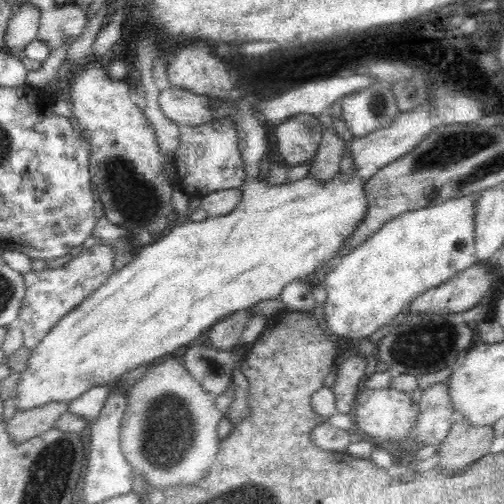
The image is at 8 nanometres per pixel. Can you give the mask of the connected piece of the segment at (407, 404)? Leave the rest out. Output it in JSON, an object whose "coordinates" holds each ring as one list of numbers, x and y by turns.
{"coordinates":[[365,388,357,394,351,415,354,417,355,430,380,445,382,440,404,442,414,424,419,421,417,420,418,411,418,405,412,401,412,393,406,394,393,388,378,388,378,390]]}

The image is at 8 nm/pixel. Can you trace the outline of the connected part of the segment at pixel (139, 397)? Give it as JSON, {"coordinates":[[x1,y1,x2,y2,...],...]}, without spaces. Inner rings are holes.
{"coordinates":[[176,353,152,362,151,368,144,374,144,378,142,378,142,380,138,380,138,382,134,384,133,388,129,389,125,413,121,418,121,451,133,469,134,476,138,474,145,479,146,489,150,487,157,488,162,492,164,488,168,488,168,486,188,486,188,484,198,482,198,480,204,478,208,470,210,470,210,466,214,464,216,454,218,454,218,444,220,444,225,430,224,414,220,413,220,411,214,407,214,396,197,380,194,380,194,377,188,372,188,370,186,370,186,368,184,368,180,354]]}

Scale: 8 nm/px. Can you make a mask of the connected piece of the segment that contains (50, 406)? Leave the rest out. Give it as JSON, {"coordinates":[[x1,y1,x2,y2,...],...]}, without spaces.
{"coordinates":[[48,402,30,410,15,412,6,423,5,430,12,442,26,442,55,426,56,420,67,411,68,402]]}

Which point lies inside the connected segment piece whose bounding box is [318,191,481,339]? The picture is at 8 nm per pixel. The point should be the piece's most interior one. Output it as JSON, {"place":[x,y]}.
{"place":[368,286]}

